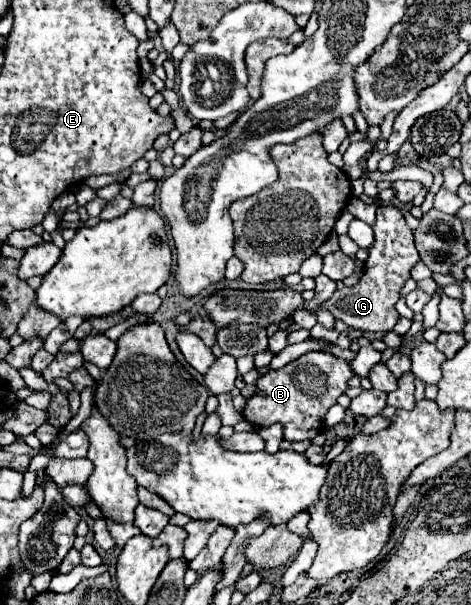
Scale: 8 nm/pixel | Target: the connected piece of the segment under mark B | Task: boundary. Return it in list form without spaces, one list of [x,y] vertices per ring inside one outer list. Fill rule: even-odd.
[[[307,352],[279,370],[271,370],[257,380],[257,392],[247,400],[243,410],[245,420],[257,428],[267,428],[275,422],[283,424],[285,440],[313,440],[323,430],[327,410],[347,390],[347,380],[353,376],[349,362],[335,358],[329,352]]]

